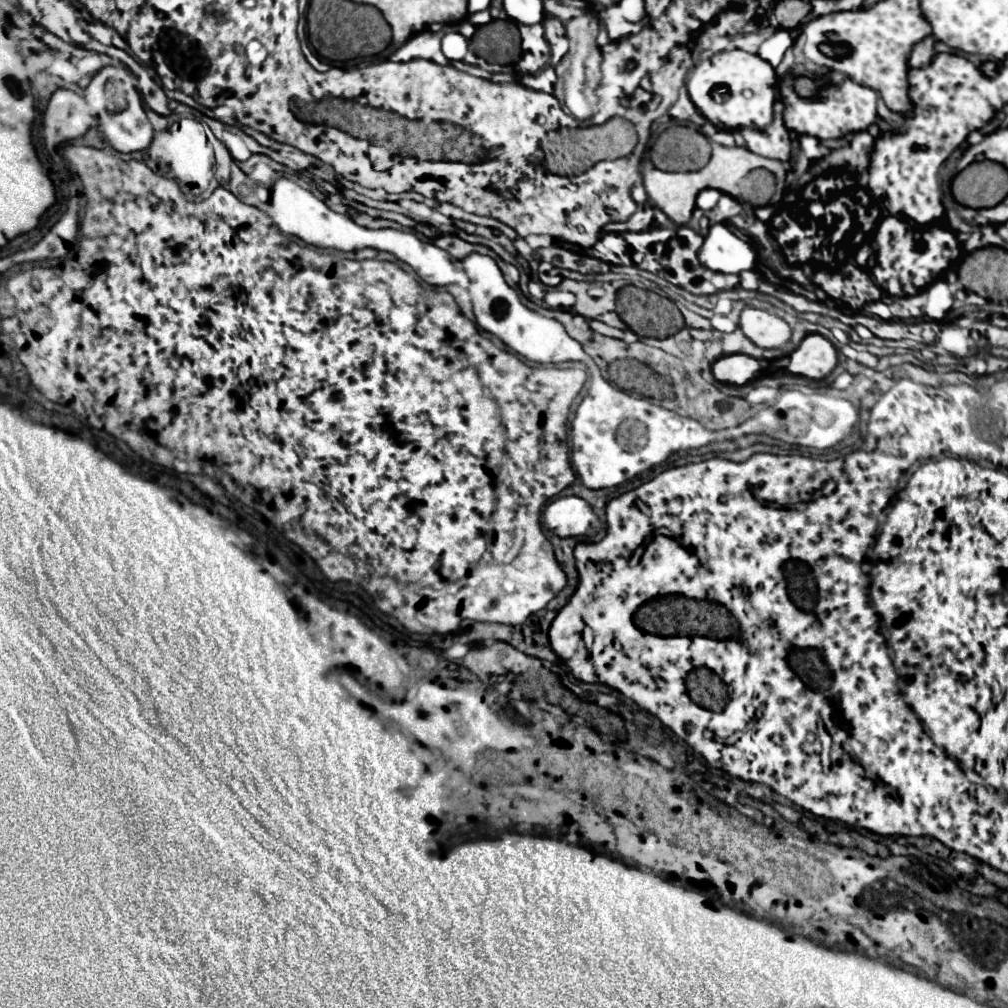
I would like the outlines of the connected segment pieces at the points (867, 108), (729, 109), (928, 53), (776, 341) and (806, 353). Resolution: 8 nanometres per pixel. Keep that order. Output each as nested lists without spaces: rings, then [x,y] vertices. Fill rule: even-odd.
[[[829,71],[823,77],[823,87],[815,97],[799,97],[791,83],[787,83],[781,89],[781,99],[785,105],[783,111],[783,121],[789,131],[795,131],[797,135],[813,135],[817,139],[839,139],[845,137],[847,133],[857,133],[865,131],[869,125],[875,123],[877,119],[877,93],[869,87],[863,87],[849,77]]]
[[[721,51],[701,61],[687,79],[687,93],[693,105],[715,127],[737,131],[743,127],[765,129],[773,121],[773,101],[777,97],[775,69],[759,55],[745,51]]]
[[[931,35],[925,37],[923,41],[919,41],[909,55],[909,65],[911,67],[927,67],[935,55],[935,43],[937,43],[937,39]]]
[[[745,307],[739,329],[761,349],[779,349],[791,339],[791,327],[777,315]]]
[[[807,335],[799,345],[801,375],[807,379],[823,379],[837,365],[837,349],[821,335]]]

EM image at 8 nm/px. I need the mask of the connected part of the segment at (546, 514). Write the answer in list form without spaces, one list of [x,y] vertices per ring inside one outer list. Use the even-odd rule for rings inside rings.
[[[557,497],[543,511],[543,525],[559,537],[593,537],[601,521],[587,501],[579,497]]]

